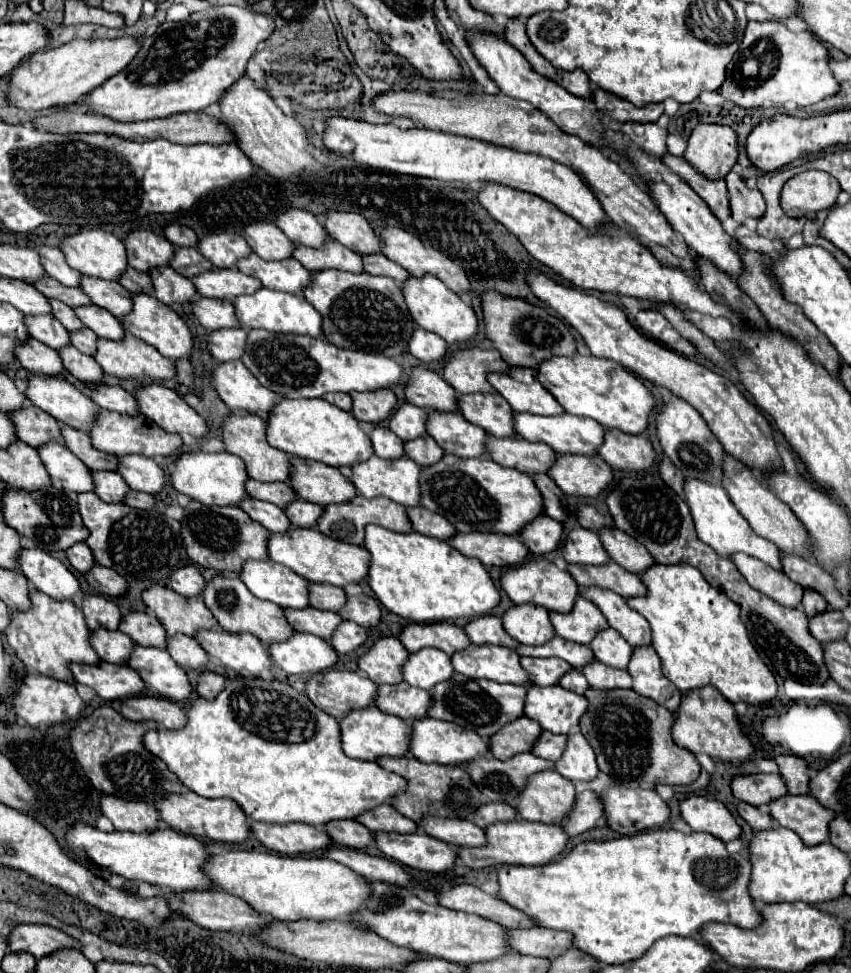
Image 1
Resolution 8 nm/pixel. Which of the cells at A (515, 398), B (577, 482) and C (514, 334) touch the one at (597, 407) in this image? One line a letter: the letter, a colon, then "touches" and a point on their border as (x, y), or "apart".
A: touches (550, 393)
B: apart
C: touches (556, 356)

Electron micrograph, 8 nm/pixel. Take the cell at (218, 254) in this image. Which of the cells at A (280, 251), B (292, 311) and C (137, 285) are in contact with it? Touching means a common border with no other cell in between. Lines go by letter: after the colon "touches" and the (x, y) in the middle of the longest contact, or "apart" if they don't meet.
A: touches (247, 242)
B: apart
C: apart

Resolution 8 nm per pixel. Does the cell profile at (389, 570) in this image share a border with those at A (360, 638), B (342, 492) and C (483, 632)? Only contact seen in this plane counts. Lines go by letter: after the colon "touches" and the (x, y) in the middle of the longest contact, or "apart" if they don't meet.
A: apart
B: apart
C: touches (480, 616)

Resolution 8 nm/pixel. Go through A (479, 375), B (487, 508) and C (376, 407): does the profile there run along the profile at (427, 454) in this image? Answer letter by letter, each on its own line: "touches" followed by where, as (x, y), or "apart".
A: apart
B: touches (436, 462)
C: apart

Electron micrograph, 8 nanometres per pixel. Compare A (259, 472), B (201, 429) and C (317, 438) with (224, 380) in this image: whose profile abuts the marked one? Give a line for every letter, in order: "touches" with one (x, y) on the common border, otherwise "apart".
A: touches (250, 413)
B: apart
C: touches (274, 407)

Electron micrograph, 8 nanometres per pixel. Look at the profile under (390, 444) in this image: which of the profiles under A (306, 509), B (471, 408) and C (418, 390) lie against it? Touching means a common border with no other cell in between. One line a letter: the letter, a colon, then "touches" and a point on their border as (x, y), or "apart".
A: apart
B: apart
C: apart

